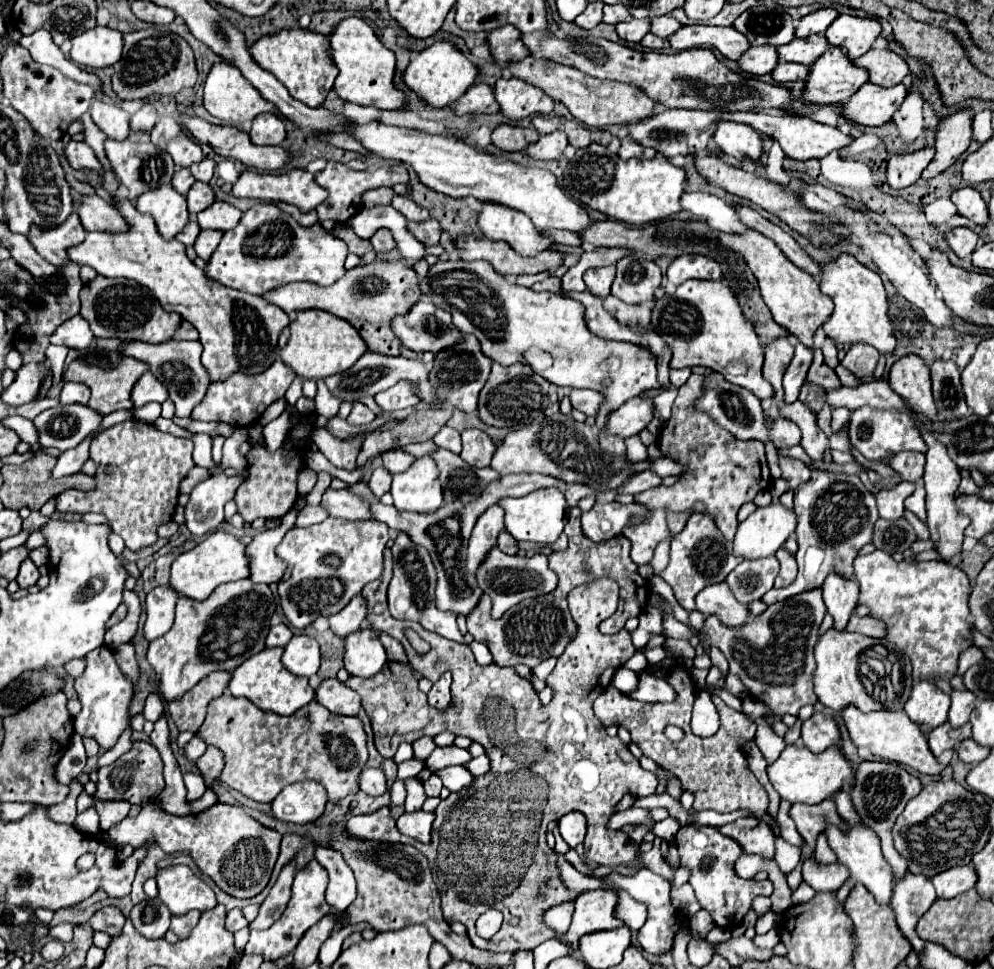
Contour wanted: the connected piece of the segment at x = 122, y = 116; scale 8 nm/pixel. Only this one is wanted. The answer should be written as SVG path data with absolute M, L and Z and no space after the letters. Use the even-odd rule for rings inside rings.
M95 100L91 106L93 122L107 134L111 140L125 140L129 136L129 114L117 106L111 106L103 100Z

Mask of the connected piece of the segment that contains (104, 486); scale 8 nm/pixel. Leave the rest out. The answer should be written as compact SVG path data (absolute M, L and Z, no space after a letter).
M127 420L99 432L91 440L89 450L97 466L95 490L65 490L57 496L57 510L77 514L99 512L109 520L113 532L125 540L129 550L153 546L159 540L157 528L171 522L175 514L181 480L195 466L191 458L193 442L161 432L147 422Z

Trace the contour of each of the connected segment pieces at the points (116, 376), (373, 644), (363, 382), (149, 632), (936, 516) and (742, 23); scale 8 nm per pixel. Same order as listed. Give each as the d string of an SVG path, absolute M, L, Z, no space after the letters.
M117 338L97 339L97 350L99 352L115 352L115 354L121 358L121 362L119 362L117 366L111 366L111 364L109 364L109 366L107 366L107 364L101 366L101 362L89 366L89 362L85 362L85 360L79 356L79 358L75 358L75 360L67 366L67 370L65 370L63 376L61 376L63 380L87 384L87 386L91 388L89 406L91 406L93 410L99 410L101 414L111 414L111 412L121 410L121 408L133 408L133 402L131 402L131 398L129 398L131 388L133 388L133 384L135 384L145 372L149 372L149 364L145 364L145 362L141 362L141 360L137 360L137 358L131 358L131 356L125 356L125 354L117 352L119 344L129 344L129 342L127 342L127 340L117 340Z
M357 630L345 638L345 670L351 676L371 678L385 664L387 654L373 630Z
M367 350L349 370L341 372L341 374L335 374L335 376L329 376L327 378L327 388L333 396L341 398L343 402L355 402L355 400L361 400L363 396L375 396L377 392L381 390L387 390L391 388L393 384L397 384L399 380L411 380L411 382L417 382L419 384L419 396L423 402L439 402L437 400L437 394L433 392L433 386L429 386L429 380L427 380L427 368L423 366L421 360L407 360L403 356L385 356L385 354L379 354L379 352L371 352Z
M169 584L157 586L147 594L145 600L147 620L143 626L143 634L149 642L163 636L171 628L175 616L175 602L177 602L177 592Z
M917 424L917 428L921 430L921 436L925 440L925 444L929 446L927 450L927 464L925 464L925 490L927 490L927 526L931 530L931 540L935 544L935 550L939 552L939 556L945 562L951 562L957 554L961 554L961 544L963 544L963 530L967 528L969 520L965 516L961 516L955 508L955 492L959 486L959 468L957 464L949 458L949 454L945 452L945 448L941 448L941 442L937 438L933 438L929 432L925 432L925 428L921 428Z
M753 6L745 10L733 26L743 32L751 46L763 46L763 44L789 44L795 38L795 26L791 16L783 8L767 8L767 6Z

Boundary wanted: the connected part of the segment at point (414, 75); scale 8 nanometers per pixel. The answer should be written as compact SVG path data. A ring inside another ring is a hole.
M439 40L411 58L411 64L405 70L405 84L411 90L419 92L431 106L443 108L455 104L457 98L461 98L461 94L465 94L469 86L475 84L477 74L479 68L467 60L467 56L457 48L457 44L449 40Z

